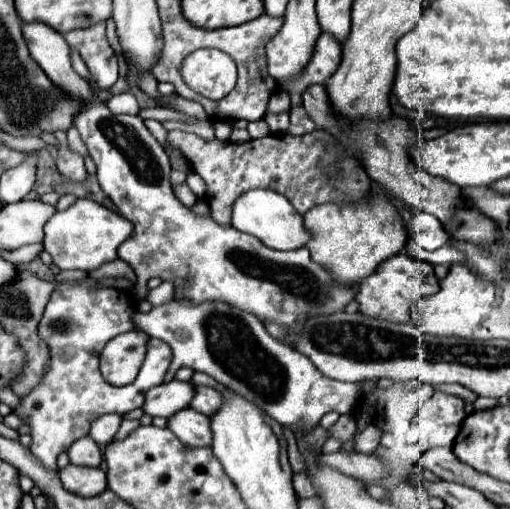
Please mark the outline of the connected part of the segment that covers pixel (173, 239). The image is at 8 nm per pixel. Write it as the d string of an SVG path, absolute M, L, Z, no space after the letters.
M23 24L23 36L27 40L33 60L43 68L47 78L53 84L57 84L59 90L63 90L67 96L73 96L73 100L81 104L81 110L73 116L73 124L77 126L83 142L87 144L89 156L97 166L97 178L103 192L113 200L119 212L133 224L133 234L119 246L119 258L125 260L135 270L137 274L135 292L141 300L146 300L147 282L151 278L171 280L175 284L175 298L189 298L193 302L205 300L229 302L241 310L253 312L265 324L269 334L279 340L281 332L297 332L297 328L301 328L303 320L309 314L333 314L343 310L353 300L355 290L339 286L333 280L333 276L329 276L329 272L319 268L319 264L313 264L307 248L297 248L289 252L271 250L249 234L237 232L231 226L217 224L211 218L211 214L195 214L191 208L183 206L175 198L169 184L171 172L169 156L145 128L143 120L139 116L111 114L107 104L95 96L91 86L81 76L75 74L71 66L71 48L59 32L53 32L53 28L49 28L47 24Z

